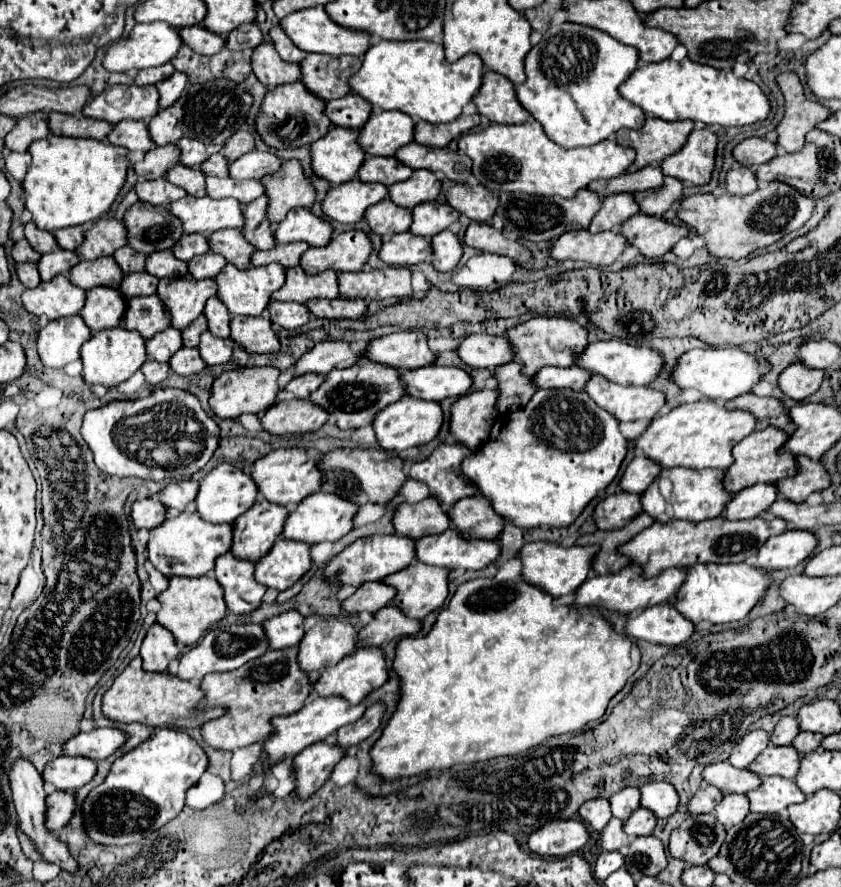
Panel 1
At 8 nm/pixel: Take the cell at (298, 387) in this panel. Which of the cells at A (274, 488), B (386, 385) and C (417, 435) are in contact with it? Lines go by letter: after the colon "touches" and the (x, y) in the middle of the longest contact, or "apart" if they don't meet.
A: apart
B: touches (316, 388)
C: apart

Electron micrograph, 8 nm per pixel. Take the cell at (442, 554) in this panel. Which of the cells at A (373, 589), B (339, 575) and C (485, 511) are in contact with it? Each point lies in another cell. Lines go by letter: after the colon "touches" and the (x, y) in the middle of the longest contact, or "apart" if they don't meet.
A: apart
B: touches (415, 550)
C: touches (472, 537)

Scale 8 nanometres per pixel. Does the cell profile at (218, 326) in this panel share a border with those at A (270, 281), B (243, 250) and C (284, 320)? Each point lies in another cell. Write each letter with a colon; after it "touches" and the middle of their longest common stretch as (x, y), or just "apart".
A: touches (224, 305)
B: apart
C: apart

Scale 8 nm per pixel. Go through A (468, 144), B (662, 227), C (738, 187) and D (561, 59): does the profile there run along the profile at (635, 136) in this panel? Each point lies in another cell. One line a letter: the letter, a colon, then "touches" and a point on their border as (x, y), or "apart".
A: touches (626, 147)
B: apart
C: apart
D: touches (631, 128)

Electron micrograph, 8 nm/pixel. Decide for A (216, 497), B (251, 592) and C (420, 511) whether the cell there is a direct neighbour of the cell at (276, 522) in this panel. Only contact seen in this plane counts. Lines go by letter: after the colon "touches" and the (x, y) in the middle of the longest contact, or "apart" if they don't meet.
A: touches (246, 510)
B: touches (241, 558)
C: apart

